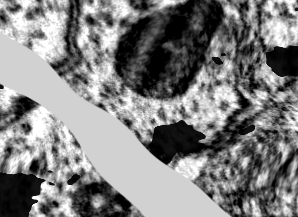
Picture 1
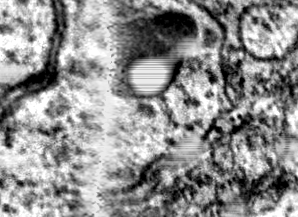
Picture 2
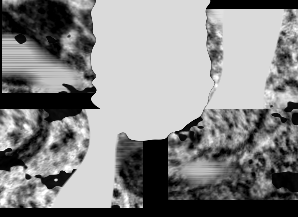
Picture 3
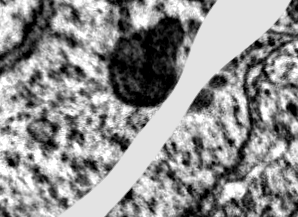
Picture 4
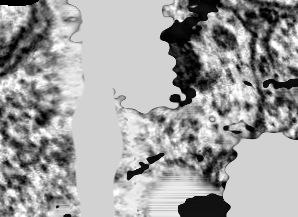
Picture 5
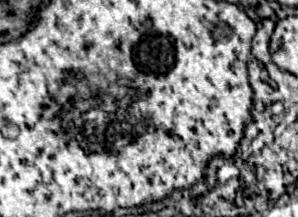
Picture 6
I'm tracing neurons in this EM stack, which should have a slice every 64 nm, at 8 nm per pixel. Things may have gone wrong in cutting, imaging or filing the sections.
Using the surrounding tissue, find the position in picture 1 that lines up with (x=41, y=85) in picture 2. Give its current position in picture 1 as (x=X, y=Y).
(x=60, y=64)

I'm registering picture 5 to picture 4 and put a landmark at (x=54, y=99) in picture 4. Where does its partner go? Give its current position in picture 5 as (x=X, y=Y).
(x=39, y=119)

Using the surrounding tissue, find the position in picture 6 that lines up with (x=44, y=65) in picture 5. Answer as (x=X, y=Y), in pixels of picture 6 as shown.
(x=74, y=28)

